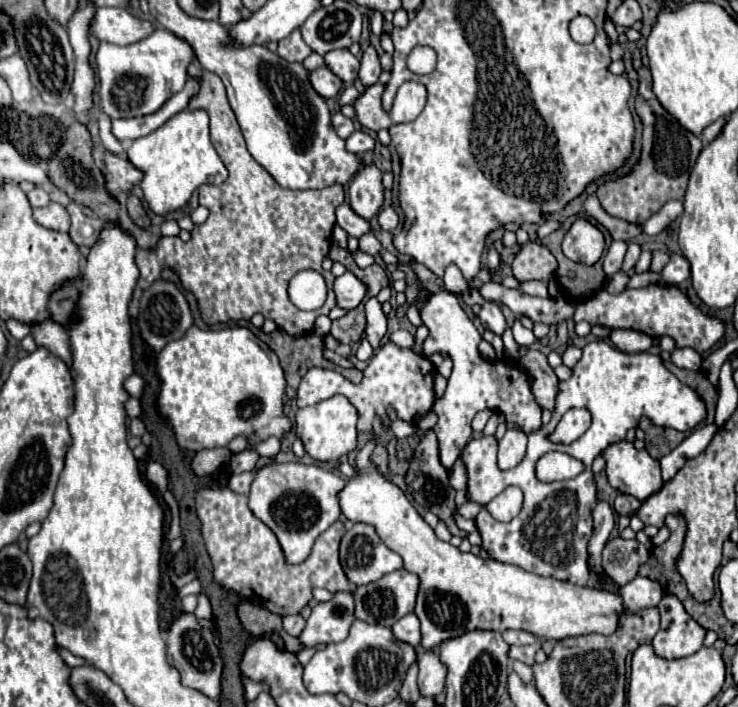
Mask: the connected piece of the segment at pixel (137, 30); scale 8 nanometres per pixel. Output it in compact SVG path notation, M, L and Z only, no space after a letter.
M97 8L89 26L89 32L97 40L119 46L139 42L139 38L145 38L147 34L151 34L151 30L153 24L133 16L125 8Z

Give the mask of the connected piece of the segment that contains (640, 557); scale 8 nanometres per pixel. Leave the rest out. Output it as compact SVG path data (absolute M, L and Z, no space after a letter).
M611 538L603 550L603 570L615 580L617 586L631 582L637 576L639 566L647 560L649 550L637 540Z

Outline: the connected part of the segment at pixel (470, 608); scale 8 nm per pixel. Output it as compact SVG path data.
M370 440L357 452L355 456L355 476L351 476L345 486L339 490L337 498L341 504L341 512L351 522L363 522L371 524L379 538L395 550L403 558L403 568L407 572L415 572L421 580L419 592L417 592L417 612L415 616L421 622L421 646L425 650L439 648L441 642L463 636L465 632L473 630L525 630L535 636L547 638L547 640L563 640L569 636L581 636L581 634L613 634L615 626L619 624L619 616L623 614L623 604L619 602L619 596L609 590L599 588L587 588L587 586L575 586L571 582L563 582L557 578L545 578L533 572L527 572L513 564L503 564L493 558L481 558L471 552L461 552L459 548L451 546L449 542L443 542L435 536L433 528L419 516L415 506L407 500L405 492L387 480L381 470L371 462L373 452L378 441Z

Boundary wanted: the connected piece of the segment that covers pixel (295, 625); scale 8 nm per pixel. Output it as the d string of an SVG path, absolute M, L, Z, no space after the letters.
M293 614L293 616L285 616L283 618L283 628L285 628L285 632L287 634L291 634L291 636L299 636L305 626L305 620L299 616L299 614Z

